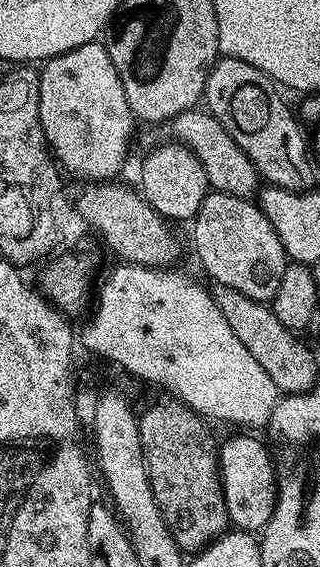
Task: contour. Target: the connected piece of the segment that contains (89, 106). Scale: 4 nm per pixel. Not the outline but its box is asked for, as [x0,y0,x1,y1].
[39,43,135,182]

